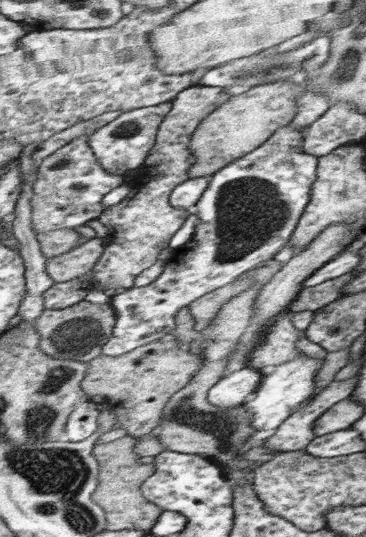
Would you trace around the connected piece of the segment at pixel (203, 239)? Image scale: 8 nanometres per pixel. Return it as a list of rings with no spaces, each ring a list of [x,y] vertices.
[[[290,123],[286,126],[278,127],[278,131],[274,132],[272,136],[264,144],[256,148],[256,150],[250,151],[248,154],[235,159],[230,162],[228,166],[222,168],[218,172],[209,177],[208,185],[202,192],[200,199],[195,203],[193,211],[198,216],[199,222],[194,228],[192,239],[189,243],[186,243],[183,247],[178,248],[172,253],[172,256],[168,259],[165,271],[162,275],[150,285],[144,287],[136,287],[122,290],[117,292],[114,297],[110,297],[110,303],[116,311],[116,325],[114,325],[114,331],[112,331],[112,337],[108,339],[108,343],[102,347],[102,354],[106,356],[116,357],[124,354],[129,354],[133,349],[148,345],[149,343],[156,342],[157,339],[164,337],[175,329],[175,318],[178,310],[184,309],[190,302],[196,301],[201,295],[208,294],[209,291],[217,290],[218,287],[225,286],[227,283],[235,281],[241,274],[245,274],[246,271],[252,269],[254,266],[258,266],[259,263],[272,259],[278,251],[282,249],[282,246],[289,241],[290,235],[296,229],[299,218],[304,213],[305,206],[310,202],[310,191],[314,185],[314,180],[317,179],[317,158],[315,155],[308,155],[303,151],[300,151],[299,147],[304,142],[304,127],[292,127]]]

